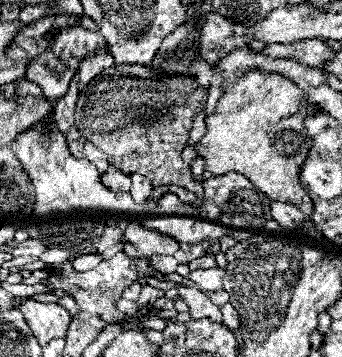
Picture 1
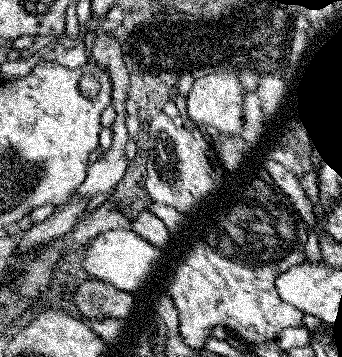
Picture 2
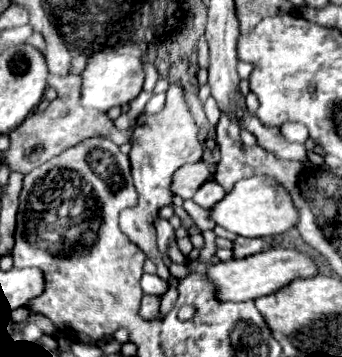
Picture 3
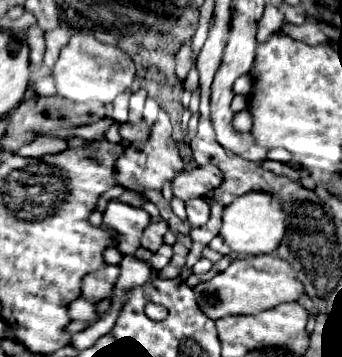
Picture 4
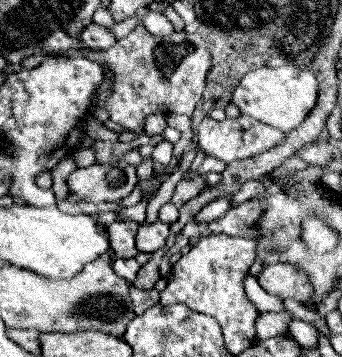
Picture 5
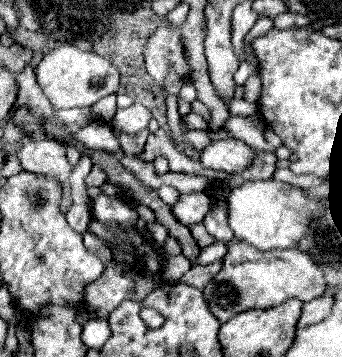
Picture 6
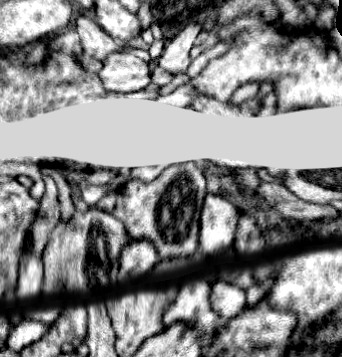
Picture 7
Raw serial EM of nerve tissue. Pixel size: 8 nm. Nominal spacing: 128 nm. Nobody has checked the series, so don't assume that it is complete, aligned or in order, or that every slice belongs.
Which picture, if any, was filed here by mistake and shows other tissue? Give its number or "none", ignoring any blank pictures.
1

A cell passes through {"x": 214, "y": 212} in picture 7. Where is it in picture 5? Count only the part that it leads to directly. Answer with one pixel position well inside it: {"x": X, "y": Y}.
{"x": 149, "y": 237}

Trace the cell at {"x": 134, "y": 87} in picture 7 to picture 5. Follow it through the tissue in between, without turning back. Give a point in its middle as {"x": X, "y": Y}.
{"x": 282, "y": 96}

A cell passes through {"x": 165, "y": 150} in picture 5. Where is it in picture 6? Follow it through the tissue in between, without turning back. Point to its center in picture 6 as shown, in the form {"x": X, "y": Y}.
{"x": 194, "y": 121}

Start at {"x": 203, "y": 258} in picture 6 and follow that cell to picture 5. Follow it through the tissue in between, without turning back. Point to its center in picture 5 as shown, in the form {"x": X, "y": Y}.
{"x": 126, "y": 268}

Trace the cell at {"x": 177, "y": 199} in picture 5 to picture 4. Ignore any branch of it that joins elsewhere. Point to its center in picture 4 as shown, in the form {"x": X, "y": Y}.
{"x": 134, "y": 130}

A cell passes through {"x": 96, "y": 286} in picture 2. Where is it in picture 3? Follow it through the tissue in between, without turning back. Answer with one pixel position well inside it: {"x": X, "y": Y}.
{"x": 247, "y": 246}

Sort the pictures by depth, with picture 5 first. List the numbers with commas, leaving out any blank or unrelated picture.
5, 6, 4, 3, 2, 7

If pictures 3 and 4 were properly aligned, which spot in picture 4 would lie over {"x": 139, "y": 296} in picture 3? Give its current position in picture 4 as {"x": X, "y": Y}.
{"x": 102, "y": 282}

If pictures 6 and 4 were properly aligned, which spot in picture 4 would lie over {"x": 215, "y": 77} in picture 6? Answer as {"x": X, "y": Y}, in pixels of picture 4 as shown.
{"x": 220, "y": 83}

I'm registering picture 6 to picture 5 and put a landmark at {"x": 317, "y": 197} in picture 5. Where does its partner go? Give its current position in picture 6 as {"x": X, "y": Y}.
{"x": 32, "y": 175}

